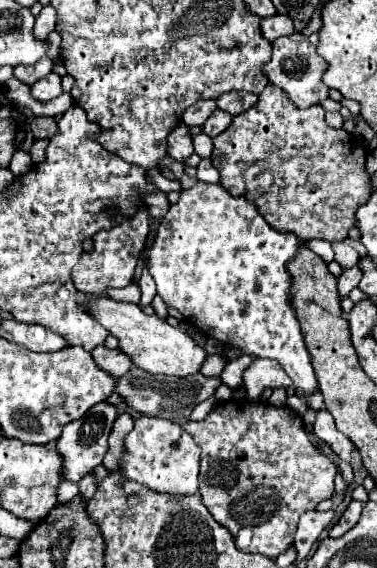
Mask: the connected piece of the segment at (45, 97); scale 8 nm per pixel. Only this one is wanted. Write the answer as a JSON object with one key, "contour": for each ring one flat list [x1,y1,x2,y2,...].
{"contour":[[49,73,47,77,39,79,33,87,31,87,31,95,39,101,51,101,57,95,61,95,61,77,57,73]]}

